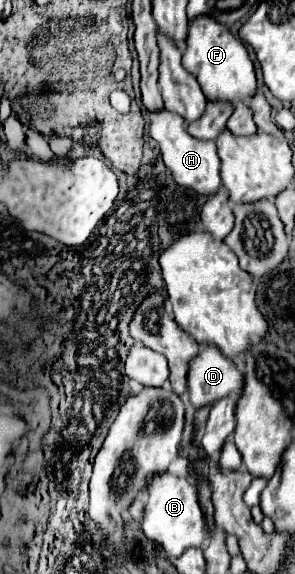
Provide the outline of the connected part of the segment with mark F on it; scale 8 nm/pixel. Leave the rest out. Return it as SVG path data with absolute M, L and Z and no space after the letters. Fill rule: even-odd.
M198 16L190 22L186 48L182 52L182 64L188 72L192 72L202 92L208 100L248 100L256 92L256 76L254 66L248 56L246 46L234 38L234 34L220 22L212 20L212 16Z

